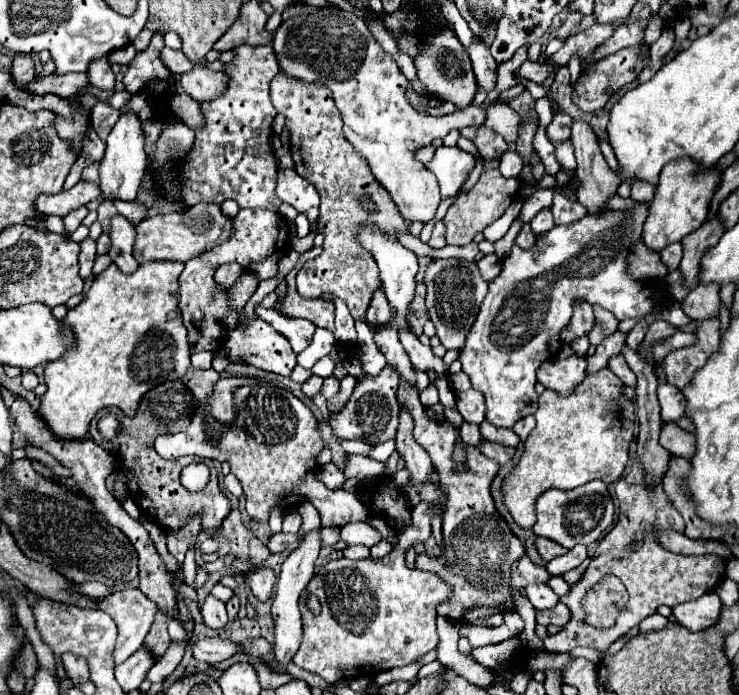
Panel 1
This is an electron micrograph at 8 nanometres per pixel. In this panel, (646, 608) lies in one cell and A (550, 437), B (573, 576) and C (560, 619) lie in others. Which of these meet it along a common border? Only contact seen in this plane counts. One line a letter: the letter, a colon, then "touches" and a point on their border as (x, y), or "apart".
A: touches (628, 448)
B: touches (583, 574)
C: touches (570, 612)

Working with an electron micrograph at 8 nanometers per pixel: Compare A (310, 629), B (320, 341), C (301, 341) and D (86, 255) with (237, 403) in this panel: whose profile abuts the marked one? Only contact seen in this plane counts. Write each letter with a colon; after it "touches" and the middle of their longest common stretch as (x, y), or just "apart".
A: touches (396, 541)
B: apart
C: apart
D: apart

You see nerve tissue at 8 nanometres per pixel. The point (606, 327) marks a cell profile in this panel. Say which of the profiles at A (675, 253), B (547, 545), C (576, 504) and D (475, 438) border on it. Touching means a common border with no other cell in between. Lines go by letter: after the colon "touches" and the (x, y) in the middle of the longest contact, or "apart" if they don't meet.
A: apart
B: apart
C: apart
D: apart

